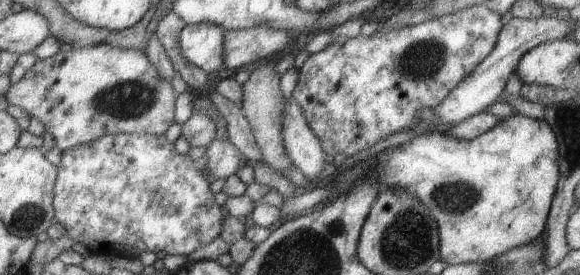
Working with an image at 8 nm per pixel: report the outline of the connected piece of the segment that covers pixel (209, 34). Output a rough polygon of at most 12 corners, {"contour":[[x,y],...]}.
{"contour":[[187,24],[180,53],[205,73],[222,71],[221,26]]}

